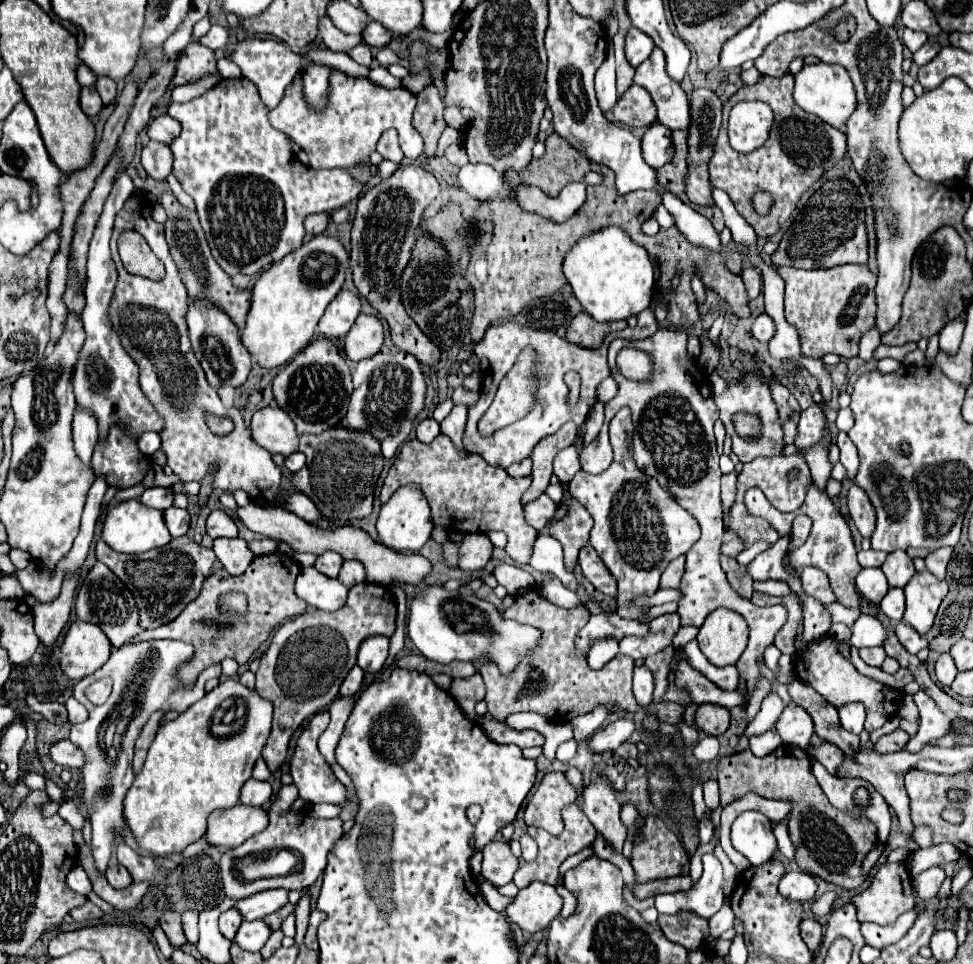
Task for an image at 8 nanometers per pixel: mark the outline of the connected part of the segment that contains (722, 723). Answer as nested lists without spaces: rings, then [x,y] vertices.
[[[700,704],[696,712],[696,726],[710,736],[720,736],[730,726],[730,712],[724,706]]]

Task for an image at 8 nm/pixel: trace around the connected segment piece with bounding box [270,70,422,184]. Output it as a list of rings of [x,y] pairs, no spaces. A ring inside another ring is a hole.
[[[340,70],[330,72],[330,90],[324,110],[310,110],[304,94],[302,82],[292,80],[280,104],[270,110],[270,122],[274,128],[286,132],[310,158],[312,168],[342,168],[350,176],[366,184],[370,180],[370,154],[376,150],[376,142],[382,132],[394,128],[398,130],[398,142],[406,158],[416,160],[422,154],[422,138],[414,132],[412,112],[416,108],[416,94],[406,88],[388,90],[372,84],[368,78],[352,78]]]

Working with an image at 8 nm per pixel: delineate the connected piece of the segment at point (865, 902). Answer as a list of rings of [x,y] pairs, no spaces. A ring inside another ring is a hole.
[[[884,862],[876,868],[874,880],[870,882],[870,886],[852,896],[850,902],[856,906],[859,921],[873,922],[876,924],[884,925],[891,924],[906,910],[914,908],[914,896],[912,896],[912,880],[910,880],[910,872],[906,868],[906,862]]]

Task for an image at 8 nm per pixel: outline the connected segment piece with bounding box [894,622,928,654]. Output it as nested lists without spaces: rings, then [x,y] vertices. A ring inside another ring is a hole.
[[[898,622],[898,624],[894,626],[894,632],[896,632],[900,644],[902,644],[910,654],[918,654],[922,648],[928,648],[926,638],[920,638],[920,636],[914,632],[914,628],[910,628],[910,626],[904,624],[904,622]]]

